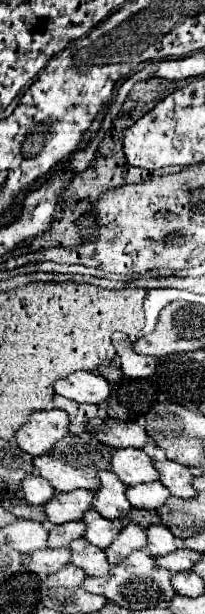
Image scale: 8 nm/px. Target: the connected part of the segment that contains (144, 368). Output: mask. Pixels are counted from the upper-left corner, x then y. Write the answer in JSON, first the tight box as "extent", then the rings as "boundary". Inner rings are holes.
{"extent":[115,340,155,378],"boundary":[[[131,340],[115,342],[115,350],[119,356],[119,366],[125,376],[149,378],[155,374],[155,360],[151,356],[141,356],[141,354],[133,352]]]}

